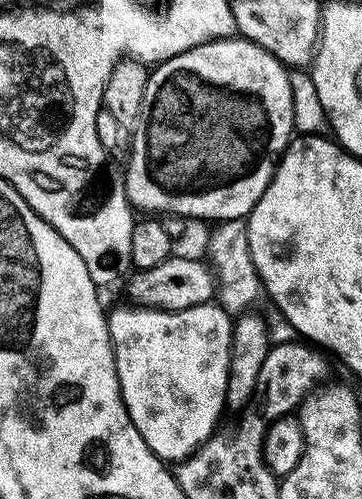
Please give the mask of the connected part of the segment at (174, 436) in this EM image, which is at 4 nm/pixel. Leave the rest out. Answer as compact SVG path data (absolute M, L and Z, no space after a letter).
M217 303L190 305L188 309L145 309L126 307L107 313L107 330L111 336L111 346L115 356L115 370L119 380L119 390L127 408L133 427L145 439L147 446L164 463L178 463L194 453L208 437L197 429L197 377L203 377L203 367L195 367L195 327L197 331L207 331L209 335L219 333L217 339L225 339L225 331L232 331L233 317Z

